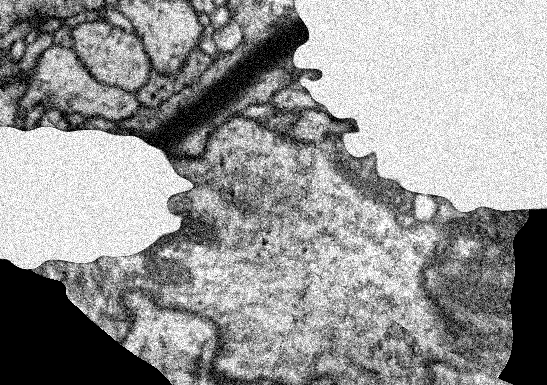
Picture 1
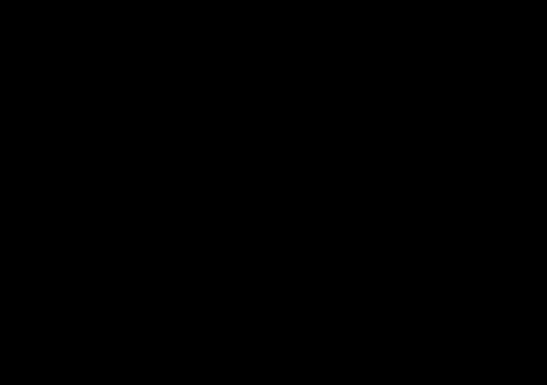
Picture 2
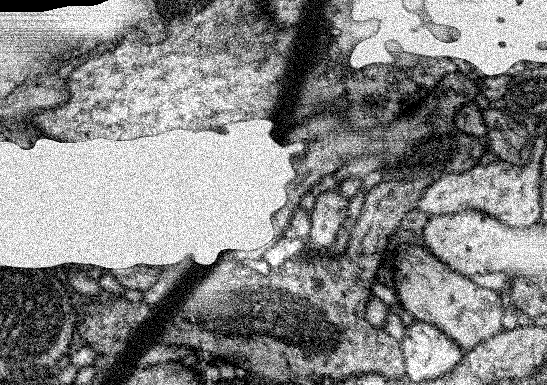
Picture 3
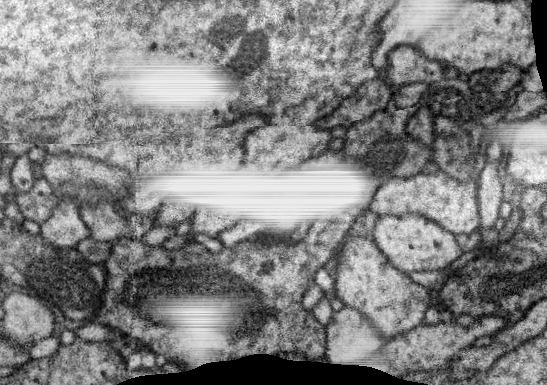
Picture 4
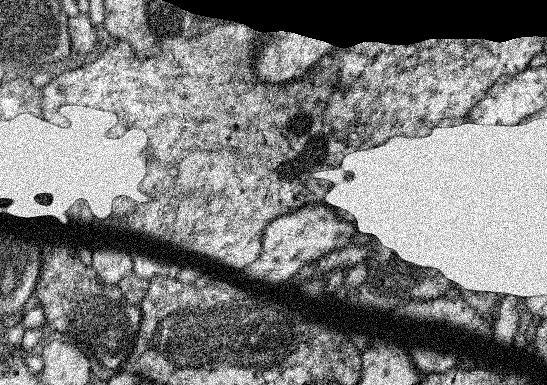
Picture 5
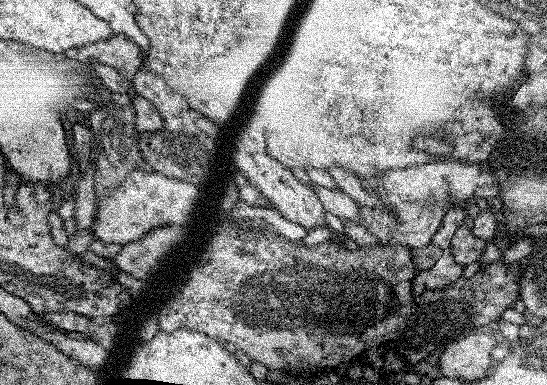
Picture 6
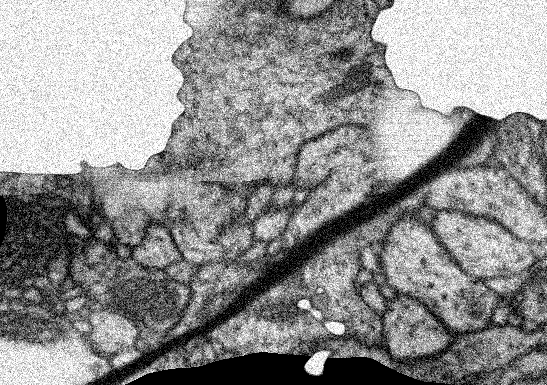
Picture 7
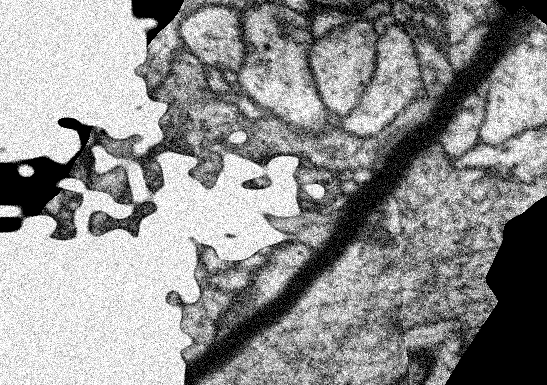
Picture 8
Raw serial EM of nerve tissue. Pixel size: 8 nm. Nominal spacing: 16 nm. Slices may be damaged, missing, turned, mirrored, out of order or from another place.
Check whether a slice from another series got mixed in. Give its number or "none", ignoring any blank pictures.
none

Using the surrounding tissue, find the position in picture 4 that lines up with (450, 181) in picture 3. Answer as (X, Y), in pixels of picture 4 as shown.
(397, 185)

